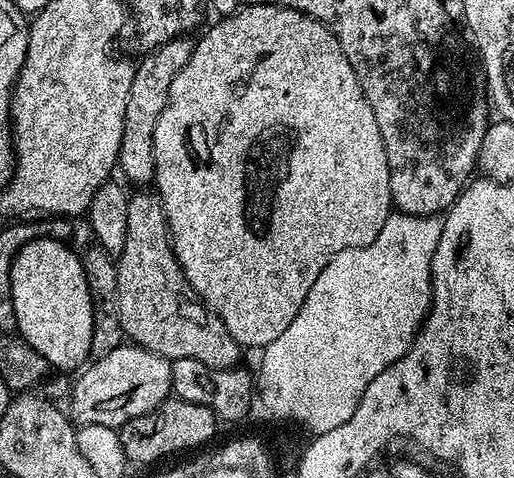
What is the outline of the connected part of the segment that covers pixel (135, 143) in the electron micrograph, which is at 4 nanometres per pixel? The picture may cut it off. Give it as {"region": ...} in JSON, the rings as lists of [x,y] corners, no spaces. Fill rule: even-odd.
{"region":[[[190,36],[174,37],[169,43],[161,43],[156,49],[146,50],[143,58],[135,65],[133,84],[129,86],[129,103],[125,103],[125,119],[121,131],[118,172],[124,173],[135,187],[147,187],[155,179],[155,160],[153,159],[153,131],[161,111],[165,111],[169,99],[169,87],[189,55],[193,55],[195,41]]]}

